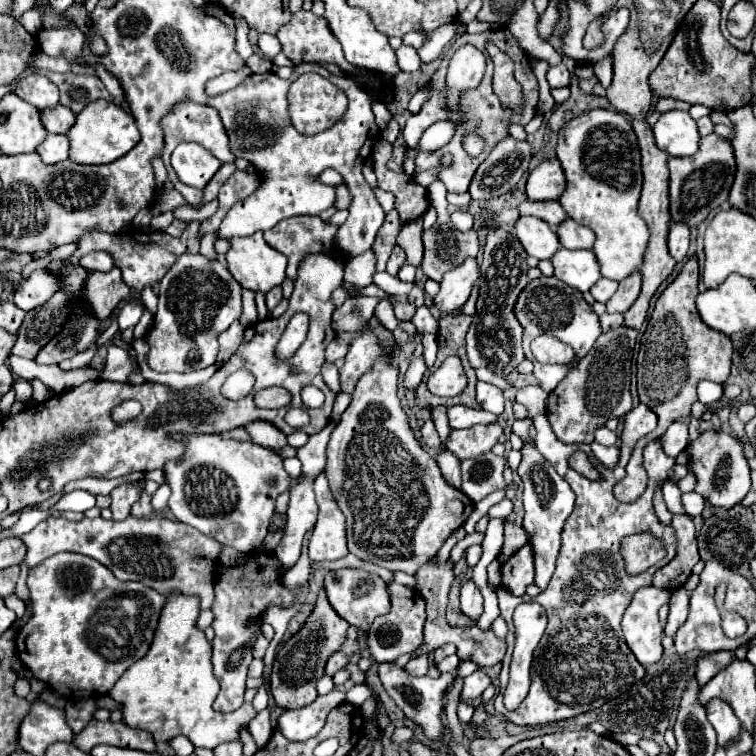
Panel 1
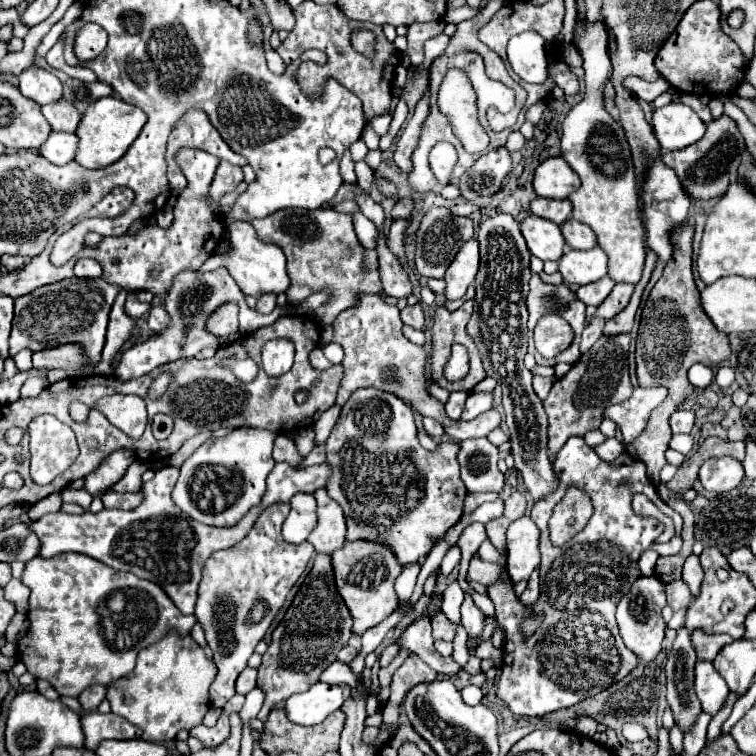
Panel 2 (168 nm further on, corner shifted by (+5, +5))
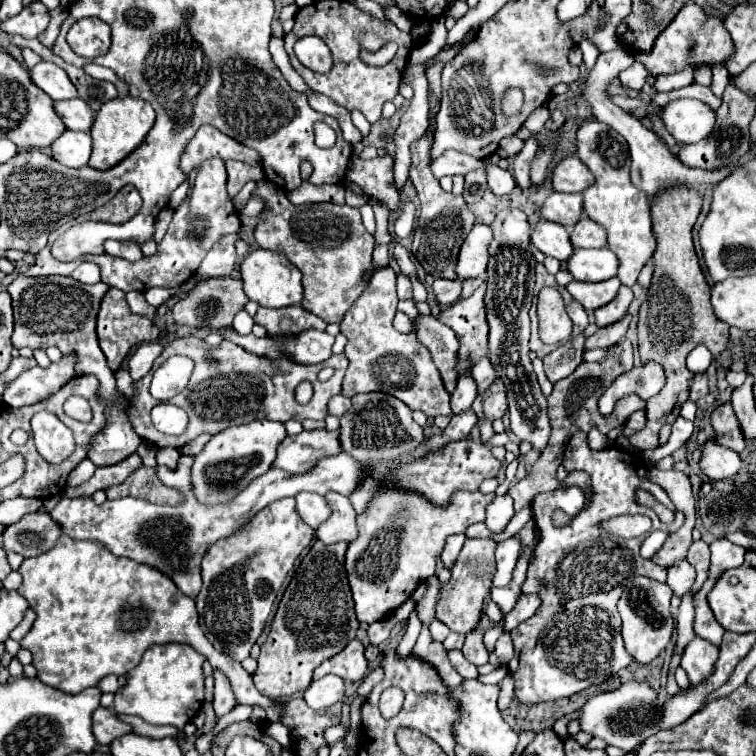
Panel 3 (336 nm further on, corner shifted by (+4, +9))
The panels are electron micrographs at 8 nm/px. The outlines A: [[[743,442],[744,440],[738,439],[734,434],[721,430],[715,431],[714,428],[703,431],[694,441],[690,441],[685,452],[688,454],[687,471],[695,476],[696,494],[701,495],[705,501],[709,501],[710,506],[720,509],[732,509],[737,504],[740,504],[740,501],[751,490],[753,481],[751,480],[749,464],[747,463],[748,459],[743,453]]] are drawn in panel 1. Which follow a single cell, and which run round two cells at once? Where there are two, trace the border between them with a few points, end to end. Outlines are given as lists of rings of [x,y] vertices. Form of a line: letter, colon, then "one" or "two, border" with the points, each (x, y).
A: one

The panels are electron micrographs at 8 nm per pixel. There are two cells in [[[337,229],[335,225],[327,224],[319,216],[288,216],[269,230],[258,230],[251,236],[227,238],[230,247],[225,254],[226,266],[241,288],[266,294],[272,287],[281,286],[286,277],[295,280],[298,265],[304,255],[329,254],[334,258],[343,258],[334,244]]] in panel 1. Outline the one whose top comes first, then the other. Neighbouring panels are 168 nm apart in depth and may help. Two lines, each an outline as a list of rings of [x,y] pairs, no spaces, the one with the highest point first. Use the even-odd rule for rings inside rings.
[[[298,215],[288,216],[277,223],[275,227],[264,231],[264,239],[267,244],[279,253],[285,255],[288,260],[286,268],[286,277],[295,280],[297,277],[297,269],[300,262],[302,262],[304,255],[308,254],[329,254],[334,258],[343,258],[342,254],[338,252],[334,244],[335,232],[338,228],[335,225],[327,224],[315,215]]]
[[[258,230],[251,236],[229,237],[227,241],[230,245],[226,258],[226,266],[235,282],[241,288],[249,289],[256,293],[266,294],[275,286],[281,286],[286,279],[286,268],[288,260],[285,255],[269,246],[264,239],[264,231]]]

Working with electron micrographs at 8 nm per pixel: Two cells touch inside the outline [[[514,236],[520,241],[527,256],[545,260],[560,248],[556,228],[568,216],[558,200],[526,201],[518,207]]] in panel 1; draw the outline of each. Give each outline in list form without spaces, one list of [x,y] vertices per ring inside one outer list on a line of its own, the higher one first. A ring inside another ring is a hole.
[[[529,198],[520,203],[518,213],[519,216],[540,217],[554,230],[568,216],[558,200],[530,201]]]
[[[520,216],[514,224],[514,236],[520,241],[527,256],[545,260],[560,248],[556,230],[540,217]]]

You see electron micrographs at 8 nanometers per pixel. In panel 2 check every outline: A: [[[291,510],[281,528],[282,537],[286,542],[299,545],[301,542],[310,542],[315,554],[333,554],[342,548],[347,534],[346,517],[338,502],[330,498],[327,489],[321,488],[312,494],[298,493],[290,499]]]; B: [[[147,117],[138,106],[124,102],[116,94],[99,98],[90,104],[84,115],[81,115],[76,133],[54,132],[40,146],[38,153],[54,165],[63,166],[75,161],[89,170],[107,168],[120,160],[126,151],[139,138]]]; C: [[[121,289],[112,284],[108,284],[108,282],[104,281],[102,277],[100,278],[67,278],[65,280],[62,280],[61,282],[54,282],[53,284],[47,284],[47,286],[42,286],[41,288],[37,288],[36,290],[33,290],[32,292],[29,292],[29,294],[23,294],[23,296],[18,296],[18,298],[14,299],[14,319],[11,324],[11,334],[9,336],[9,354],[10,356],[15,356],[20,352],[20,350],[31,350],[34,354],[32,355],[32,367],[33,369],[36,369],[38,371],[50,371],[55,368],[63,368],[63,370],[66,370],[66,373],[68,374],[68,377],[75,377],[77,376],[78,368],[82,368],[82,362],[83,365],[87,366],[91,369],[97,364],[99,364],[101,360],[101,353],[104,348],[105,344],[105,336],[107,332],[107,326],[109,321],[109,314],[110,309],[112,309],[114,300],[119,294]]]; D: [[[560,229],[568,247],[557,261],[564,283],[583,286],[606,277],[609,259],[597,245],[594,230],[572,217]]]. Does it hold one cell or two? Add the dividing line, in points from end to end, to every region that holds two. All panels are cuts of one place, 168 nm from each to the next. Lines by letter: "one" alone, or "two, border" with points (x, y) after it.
A: two, border (314, 495), (317, 521), (310, 530), (307, 540)
B: two, border (75, 133), (78, 138), (75, 160)
C: two, border (34, 353), (47, 347), (75, 344), (82, 352), (87, 363)
D: two, border (597, 245), (589, 249), (568, 248)

